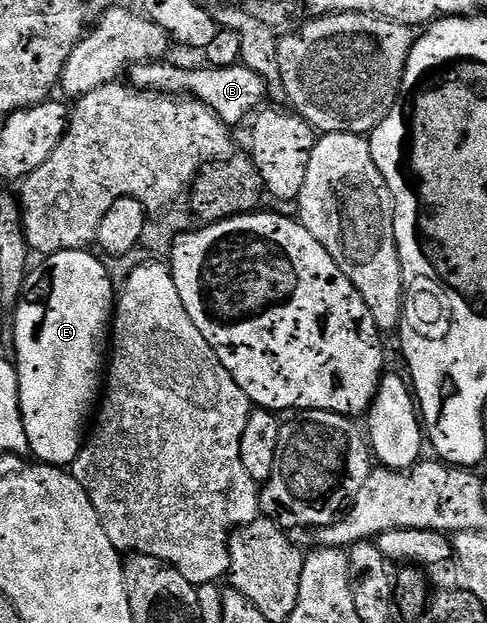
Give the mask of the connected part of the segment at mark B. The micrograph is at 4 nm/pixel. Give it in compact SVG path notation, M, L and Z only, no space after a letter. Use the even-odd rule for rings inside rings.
M169 62L135 63L127 72L128 82L139 91L156 91L159 95L178 97L190 95L208 105L231 129L236 128L236 123L243 122L245 118L248 120L262 106L260 103L266 102L267 85L255 71L247 69L244 65L235 67L200 65L201 67L193 67L188 71L185 67L176 67Z

